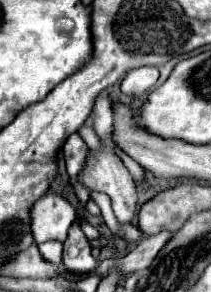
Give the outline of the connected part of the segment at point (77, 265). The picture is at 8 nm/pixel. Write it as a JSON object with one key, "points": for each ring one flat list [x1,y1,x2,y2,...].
{"points":[[77,222,71,226,69,238,63,242,63,264,67,272,79,276,89,274,97,266,97,260,91,256,91,246]]}

